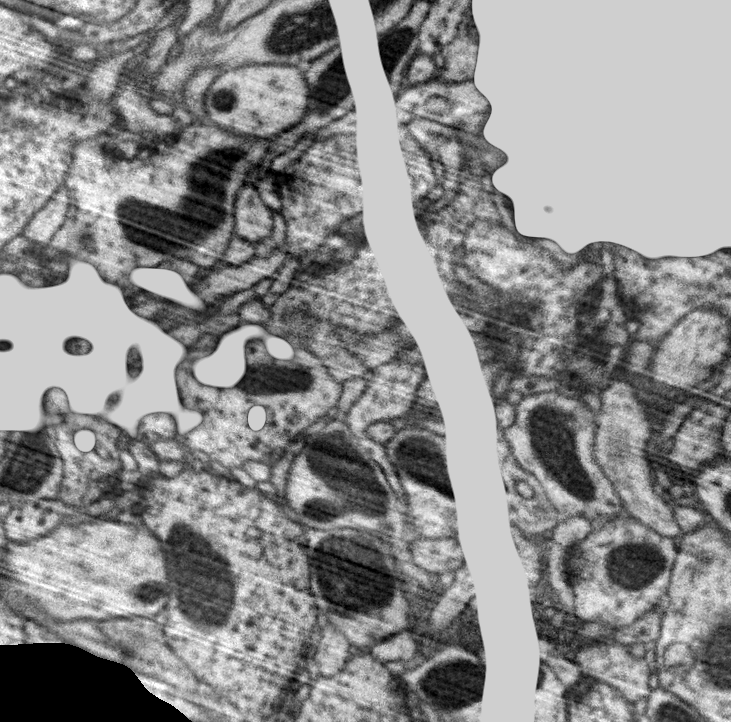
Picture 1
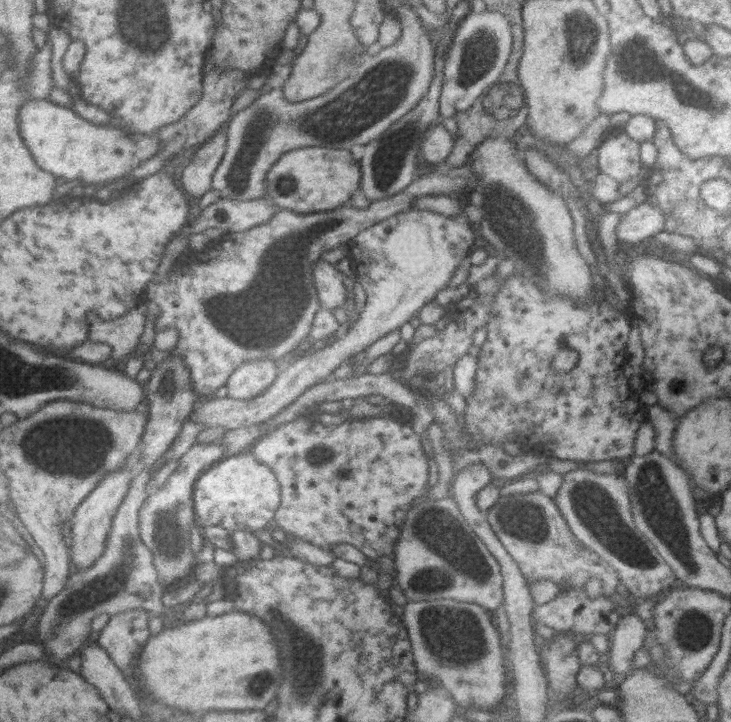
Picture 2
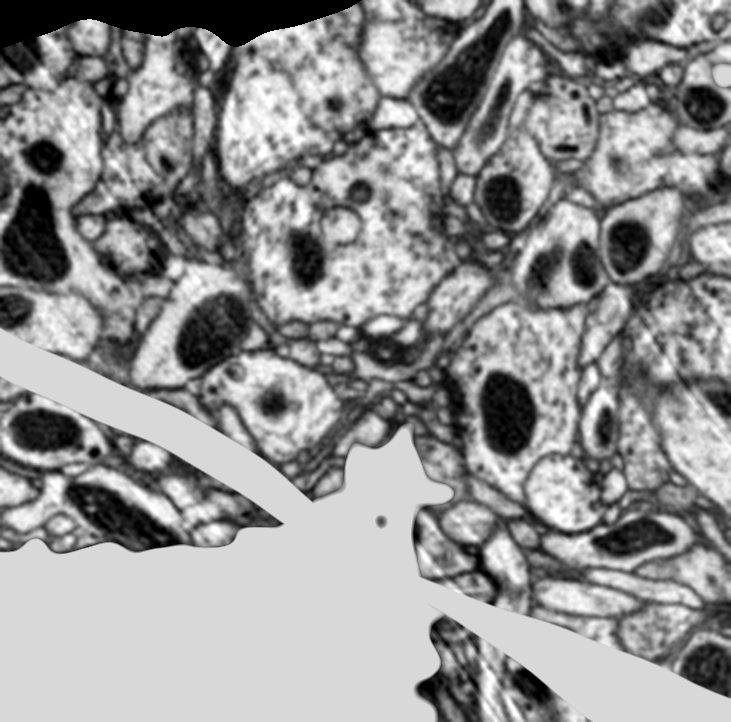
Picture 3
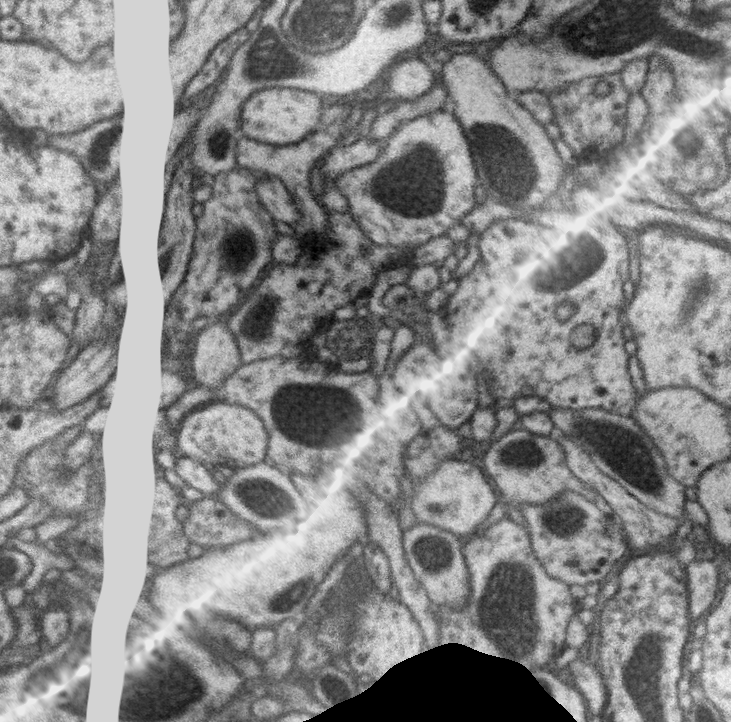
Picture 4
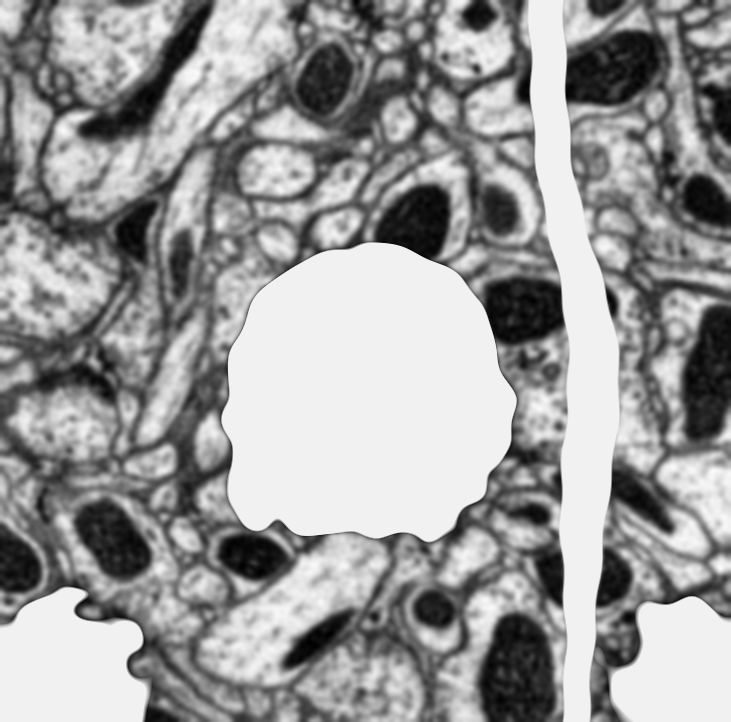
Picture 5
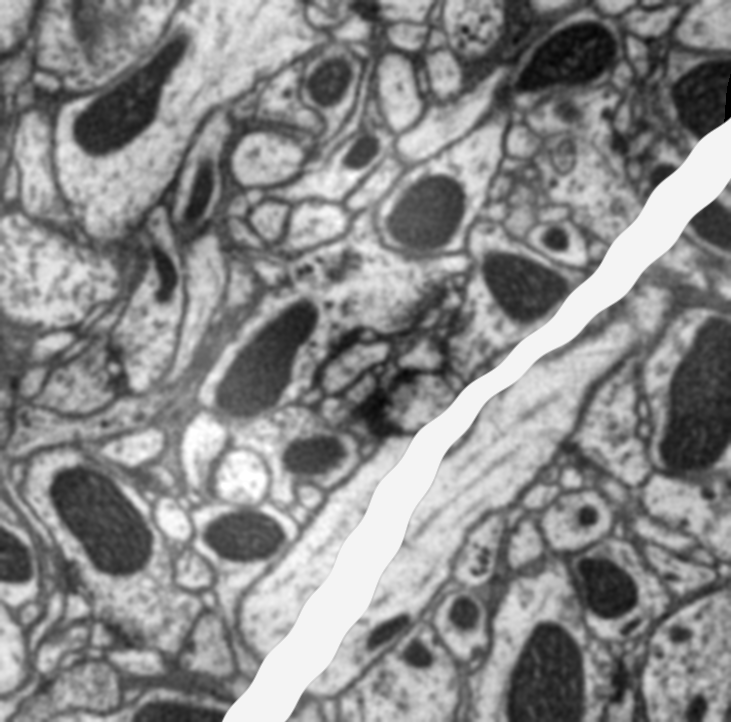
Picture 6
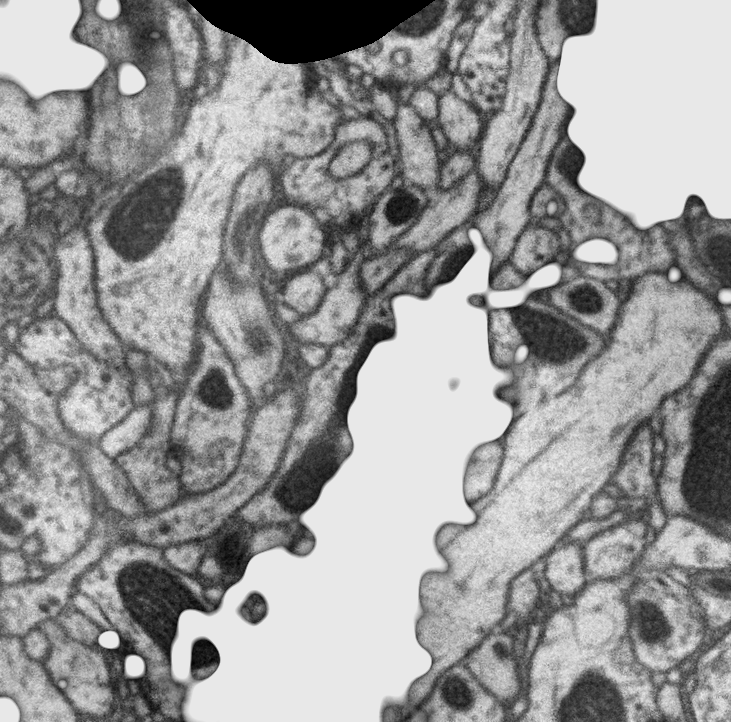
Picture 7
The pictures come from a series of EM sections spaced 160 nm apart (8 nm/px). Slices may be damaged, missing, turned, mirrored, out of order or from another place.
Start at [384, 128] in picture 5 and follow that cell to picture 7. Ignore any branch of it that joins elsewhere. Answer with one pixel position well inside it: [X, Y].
[419, 163]

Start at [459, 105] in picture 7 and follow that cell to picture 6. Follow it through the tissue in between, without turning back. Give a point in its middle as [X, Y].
[447, 78]

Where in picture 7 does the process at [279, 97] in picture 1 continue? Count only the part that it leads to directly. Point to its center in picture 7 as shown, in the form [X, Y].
[291, 239]

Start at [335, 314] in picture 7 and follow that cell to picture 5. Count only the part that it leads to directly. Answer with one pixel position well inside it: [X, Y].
[331, 231]

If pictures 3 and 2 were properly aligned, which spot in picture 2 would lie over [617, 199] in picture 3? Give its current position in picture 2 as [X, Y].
[498, 628]

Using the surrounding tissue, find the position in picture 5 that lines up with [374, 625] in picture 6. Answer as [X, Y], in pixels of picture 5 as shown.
[334, 612]

